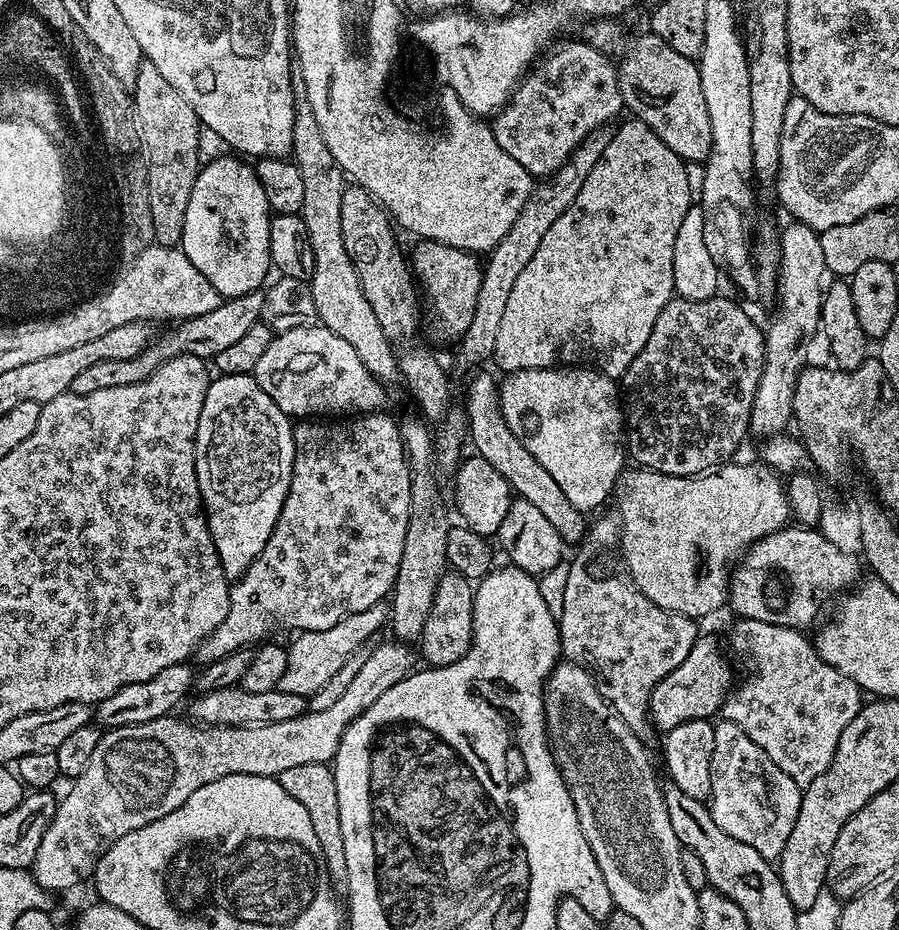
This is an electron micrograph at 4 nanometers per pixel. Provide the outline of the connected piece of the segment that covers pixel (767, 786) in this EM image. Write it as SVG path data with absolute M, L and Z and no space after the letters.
M721 719L714 727L714 754L710 758L710 807L714 822L730 838L738 838L738 842L746 842L746 846L754 846L762 858L773 862L779 861L782 850L786 846L786 838L790 838L790 830L794 830L794 818L798 818L800 809L801 785L790 778L790 774L782 774L734 722Z

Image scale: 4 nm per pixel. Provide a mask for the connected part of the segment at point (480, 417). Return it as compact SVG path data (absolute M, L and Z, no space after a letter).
M480 372L469 382L466 419L467 435L470 442L472 438L472 444L476 447L473 448L475 455L486 458L486 462L490 462L490 466L494 466L494 470L498 470L498 474L506 478L506 482L519 499L534 502L535 508L554 525L554 530L558 530L565 545L579 545L584 533L588 531L589 521L585 513L579 512L570 502L570 498L566 498L562 486L554 482L551 474L539 464L538 458L534 458L534 454L530 454L530 450L526 450L526 446L522 446L522 442L514 438L510 426L506 426L500 413L497 377L492 377L488 372Z

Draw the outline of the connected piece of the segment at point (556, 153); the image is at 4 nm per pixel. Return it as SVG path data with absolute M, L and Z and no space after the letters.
M580 38L555 48L528 69L508 103L490 120L498 146L533 178L553 177L588 135L608 126L619 112L625 111L612 56L600 53Z

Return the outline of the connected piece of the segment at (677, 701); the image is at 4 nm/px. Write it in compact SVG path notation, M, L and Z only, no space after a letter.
M701 635L690 646L686 659L654 686L648 699L650 723L657 733L663 734L674 730L674 726L682 726L682 722L715 717L733 687L732 668L719 642L712 636Z

